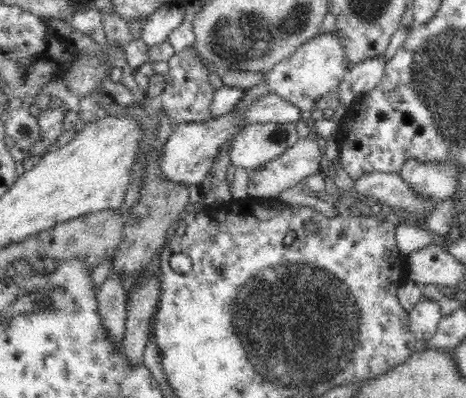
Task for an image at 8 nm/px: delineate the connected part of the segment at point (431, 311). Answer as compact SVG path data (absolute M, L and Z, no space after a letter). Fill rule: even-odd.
M422 296L409 312L409 327L422 345L434 336L443 317L438 302Z

